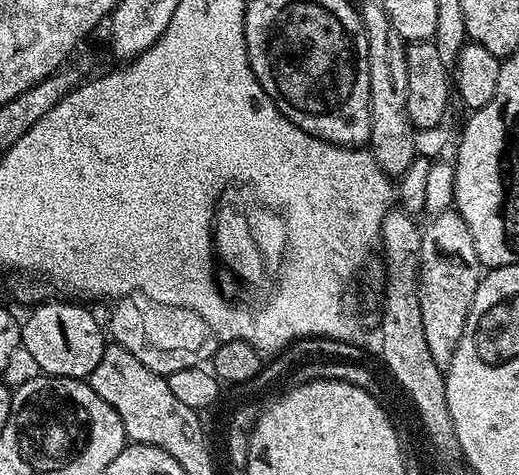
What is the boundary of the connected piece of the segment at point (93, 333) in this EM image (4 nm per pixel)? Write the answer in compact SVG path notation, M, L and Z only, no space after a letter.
M56 302L38 303L29 310L32 312L28 320L23 320L20 329L23 354L28 354L45 375L87 380L94 373L98 361L102 361L106 346L105 328L100 328L99 321L86 308L76 303Z

